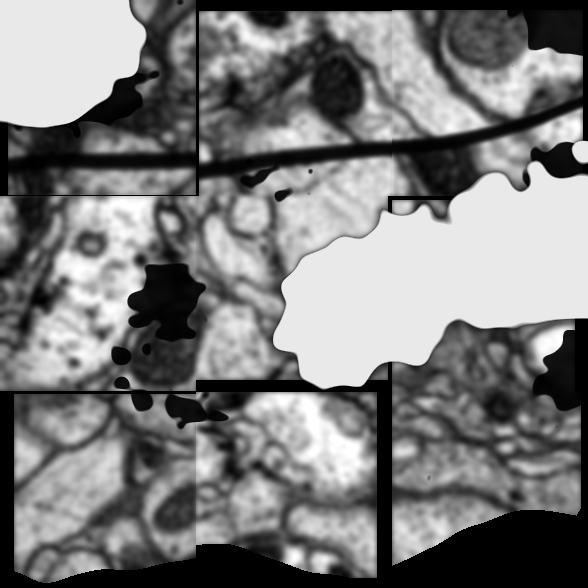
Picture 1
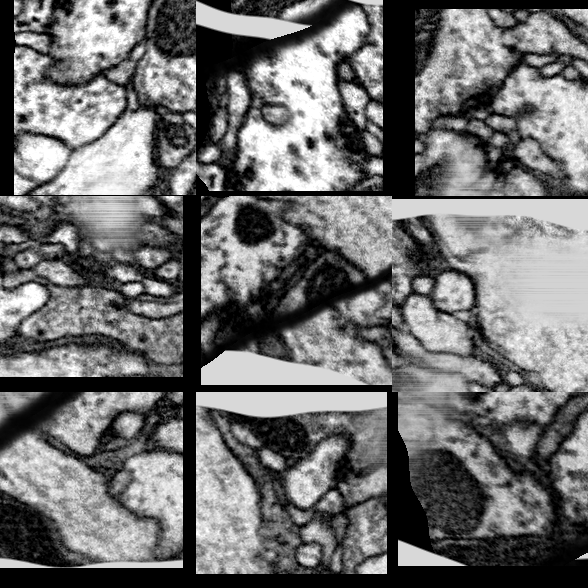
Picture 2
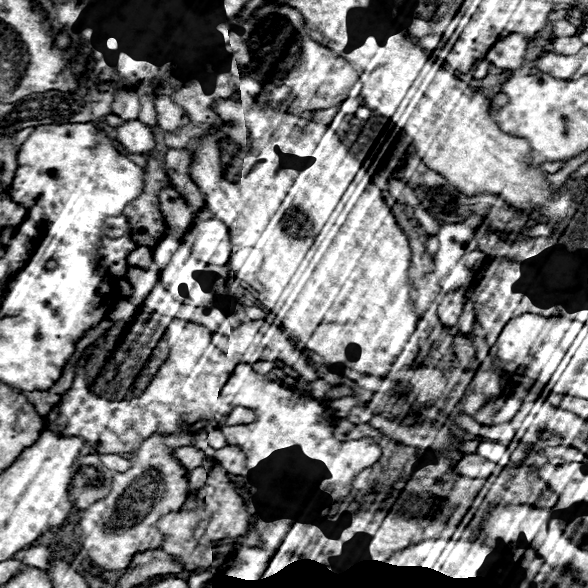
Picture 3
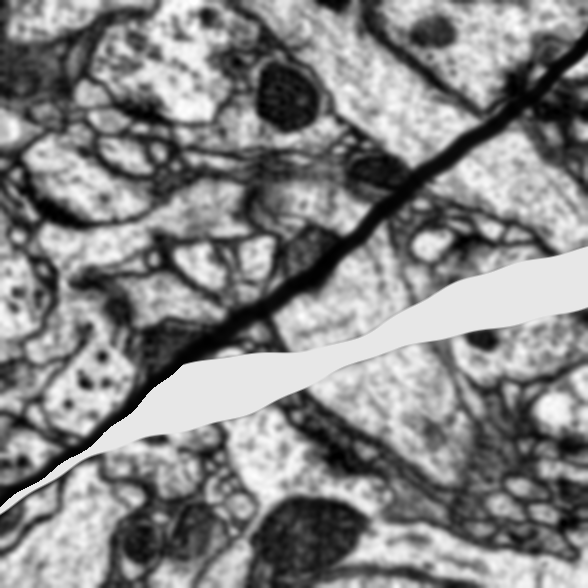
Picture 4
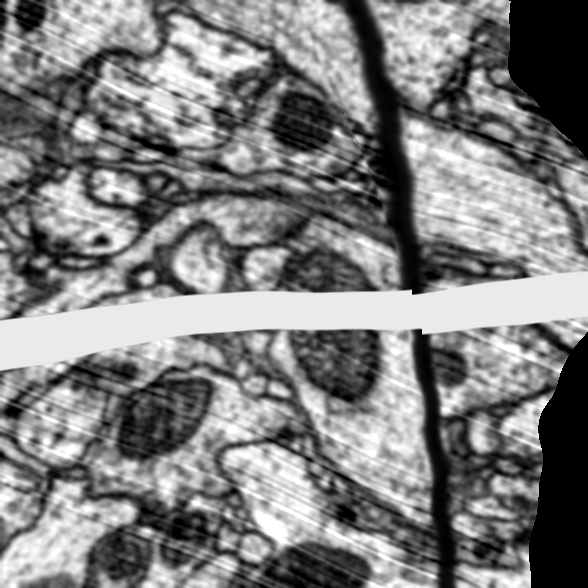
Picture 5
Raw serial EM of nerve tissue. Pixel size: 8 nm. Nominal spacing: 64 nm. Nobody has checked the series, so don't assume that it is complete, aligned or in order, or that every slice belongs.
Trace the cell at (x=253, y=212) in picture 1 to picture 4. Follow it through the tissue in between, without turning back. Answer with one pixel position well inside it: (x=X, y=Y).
(x=257, y=255)

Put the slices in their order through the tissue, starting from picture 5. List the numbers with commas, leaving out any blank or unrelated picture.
5, 4, 3, 2, 1

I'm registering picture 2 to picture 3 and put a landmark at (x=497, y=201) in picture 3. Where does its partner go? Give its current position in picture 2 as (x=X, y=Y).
(x=346, y=431)

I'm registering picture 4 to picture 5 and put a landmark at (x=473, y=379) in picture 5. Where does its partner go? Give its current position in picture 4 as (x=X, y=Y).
(x=509, y=351)

